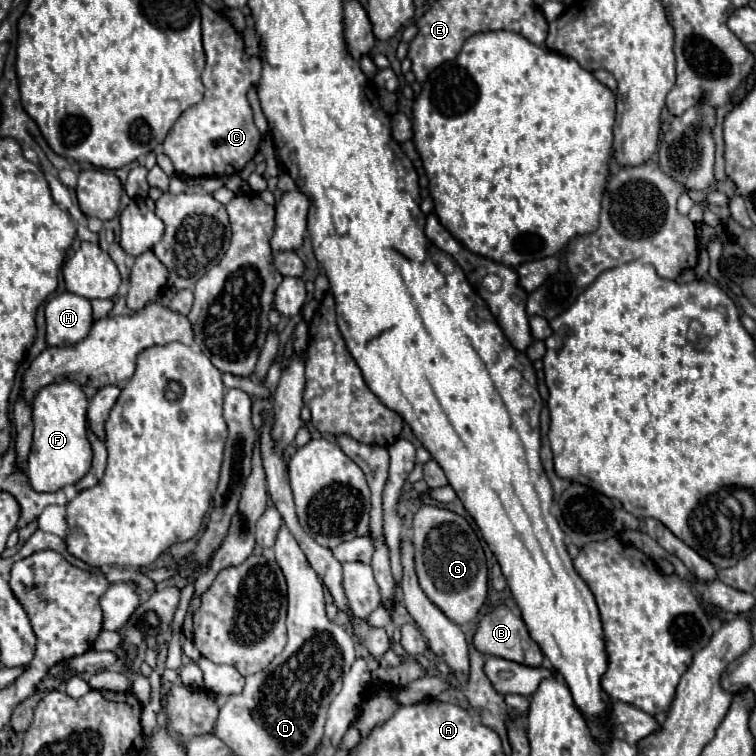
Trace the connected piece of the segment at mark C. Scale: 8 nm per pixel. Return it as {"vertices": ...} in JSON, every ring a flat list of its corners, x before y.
{"vertices":[[203,6,201,24,207,56,207,64,201,74,205,98,177,118,173,130,163,142,163,154,171,158,179,176,231,176,243,170,243,166,257,154,261,142,261,134,253,122,253,112,247,102,247,90,251,84,259,84,261,62,243,60,243,38,223,14]]}

